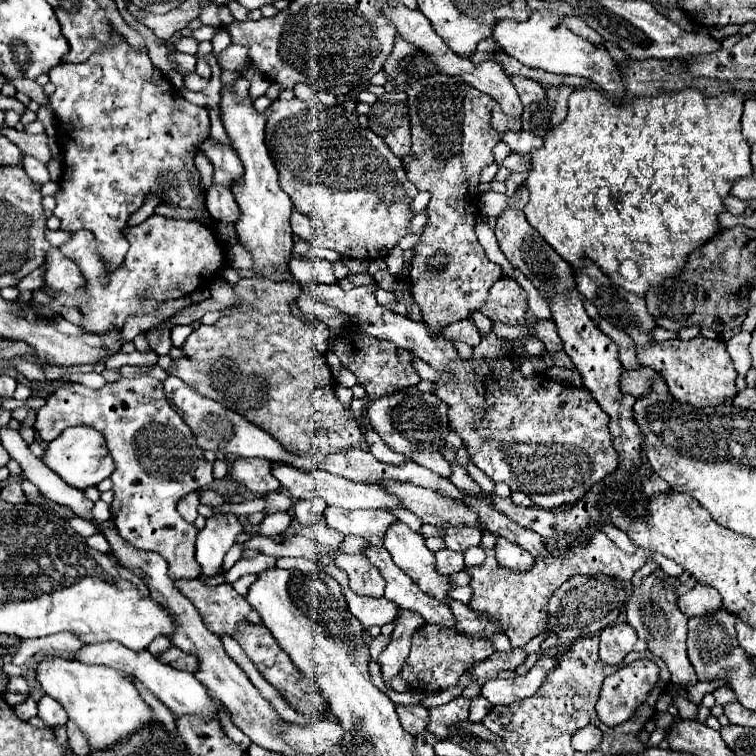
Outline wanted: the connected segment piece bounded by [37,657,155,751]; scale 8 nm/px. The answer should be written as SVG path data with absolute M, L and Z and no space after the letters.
M47 657L37 667L37 679L43 691L63 705L67 717L85 735L91 751L101 751L109 745L123 743L143 725L155 721L153 709L141 699L135 685L127 681L123 673L105 665L83 665L75 659Z

